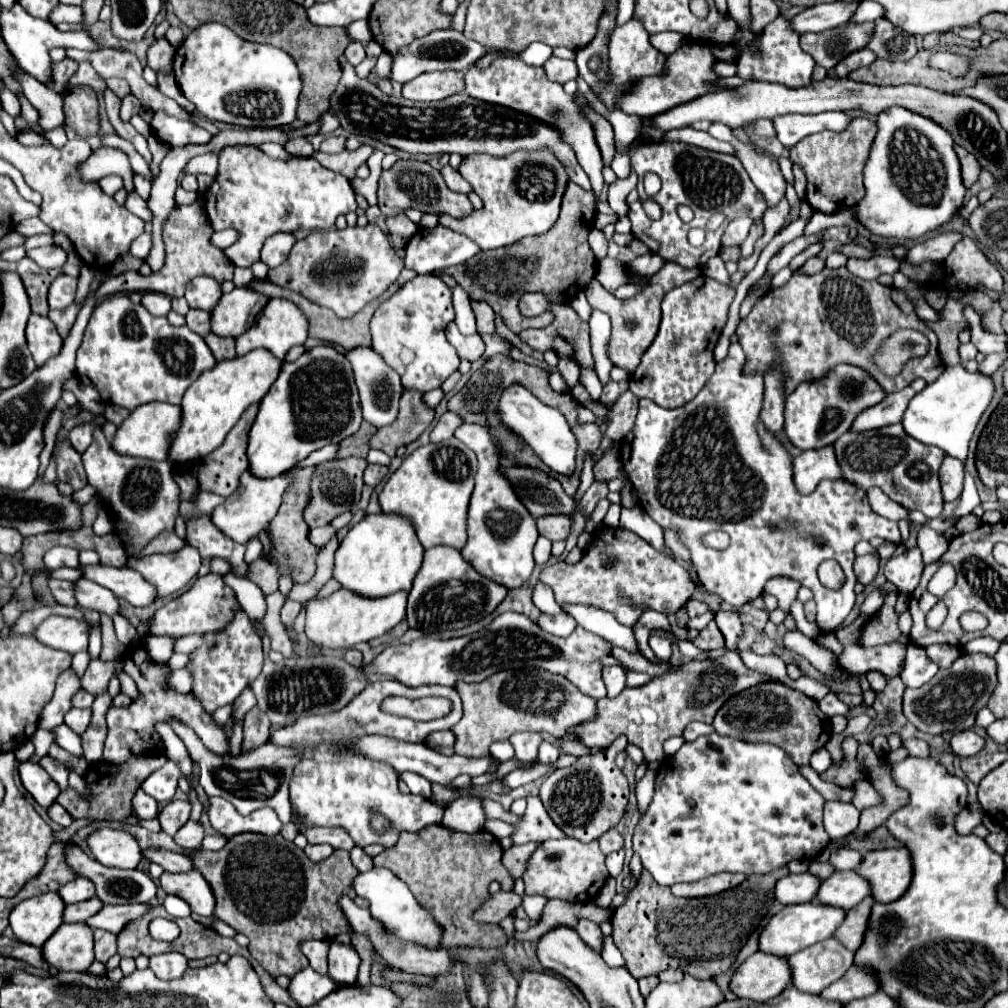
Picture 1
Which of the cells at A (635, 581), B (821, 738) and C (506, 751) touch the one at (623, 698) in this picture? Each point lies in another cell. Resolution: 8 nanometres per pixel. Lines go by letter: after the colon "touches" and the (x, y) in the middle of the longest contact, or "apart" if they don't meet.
A: apart
B: touches (734, 695)
C: apart

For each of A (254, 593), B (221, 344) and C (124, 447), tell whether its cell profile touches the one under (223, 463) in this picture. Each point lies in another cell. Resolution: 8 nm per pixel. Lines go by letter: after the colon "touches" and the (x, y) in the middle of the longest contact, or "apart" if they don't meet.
A: apart
B: apart
C: apart

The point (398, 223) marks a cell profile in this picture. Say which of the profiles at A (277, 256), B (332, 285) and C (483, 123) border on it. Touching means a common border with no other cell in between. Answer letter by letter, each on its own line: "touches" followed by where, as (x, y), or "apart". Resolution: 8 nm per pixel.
A: apart
B: touches (391, 240)
C: apart

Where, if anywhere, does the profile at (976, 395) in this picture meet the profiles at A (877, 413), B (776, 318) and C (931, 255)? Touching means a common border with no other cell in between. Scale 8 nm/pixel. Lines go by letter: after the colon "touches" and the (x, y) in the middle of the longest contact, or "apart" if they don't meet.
A: touches (909, 402)
B: touches (938, 377)
C: apart

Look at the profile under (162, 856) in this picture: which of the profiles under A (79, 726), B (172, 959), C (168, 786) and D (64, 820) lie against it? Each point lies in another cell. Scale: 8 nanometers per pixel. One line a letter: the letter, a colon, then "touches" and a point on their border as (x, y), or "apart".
A: apart
B: apart
C: apart
D: apart

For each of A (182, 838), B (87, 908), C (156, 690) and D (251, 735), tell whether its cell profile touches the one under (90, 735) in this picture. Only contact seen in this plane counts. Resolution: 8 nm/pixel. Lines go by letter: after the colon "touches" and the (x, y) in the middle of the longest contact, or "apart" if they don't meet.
A: apart
B: apart
C: touches (106, 732)
D: apart

